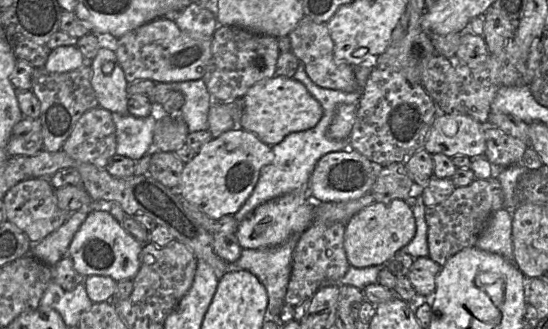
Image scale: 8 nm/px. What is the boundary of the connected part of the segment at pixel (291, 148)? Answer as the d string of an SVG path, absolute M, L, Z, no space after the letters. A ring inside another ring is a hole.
M377 59L367 60L358 66L353 66L358 88L354 92L344 92L318 86L308 76L304 64L302 62L299 63L293 78L301 82L309 93L321 104L323 109L322 118L315 127L305 131L291 133L280 143L271 146L274 158L270 164L261 169L258 182L253 192L241 208L234 214L234 217L238 222L241 222L259 205L284 194L304 193L304 195L309 195L309 181L317 161L328 153L349 150L349 139L331 140L326 135L327 129L332 122L339 105L358 105L365 83L374 68L377 68Z

